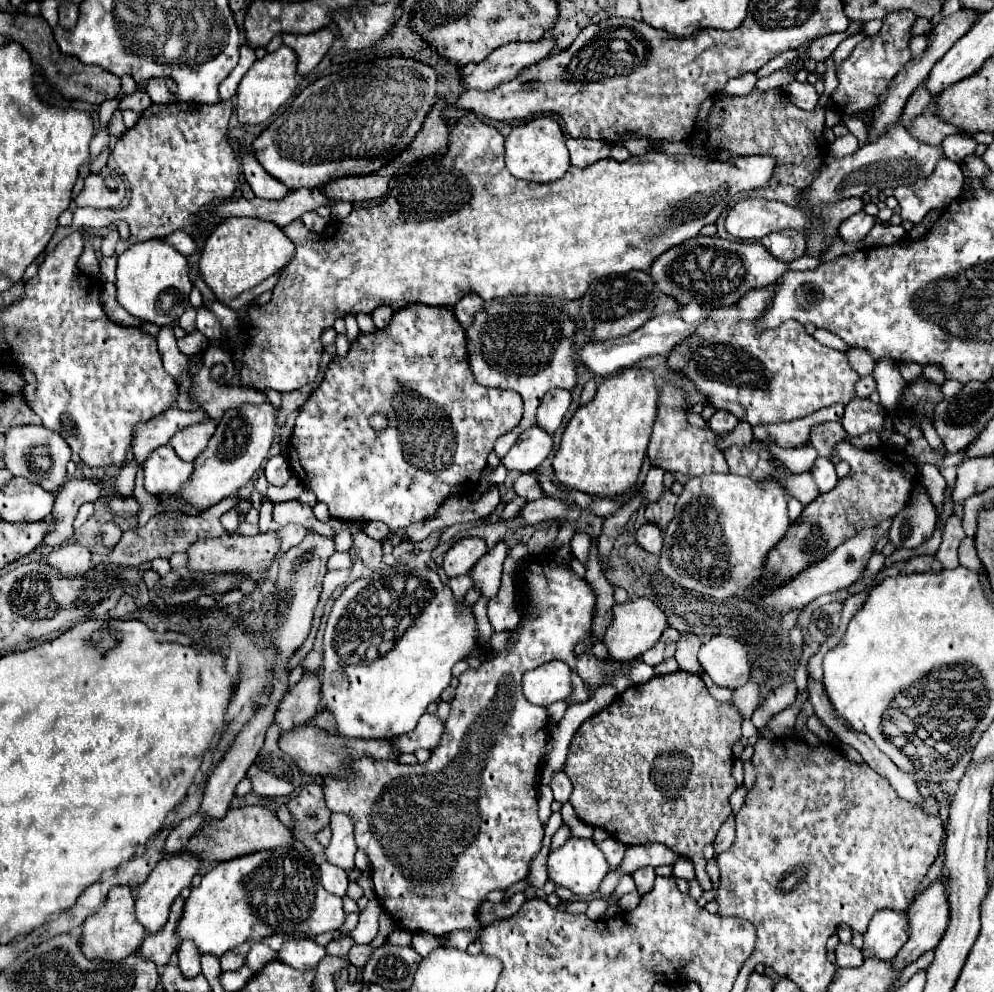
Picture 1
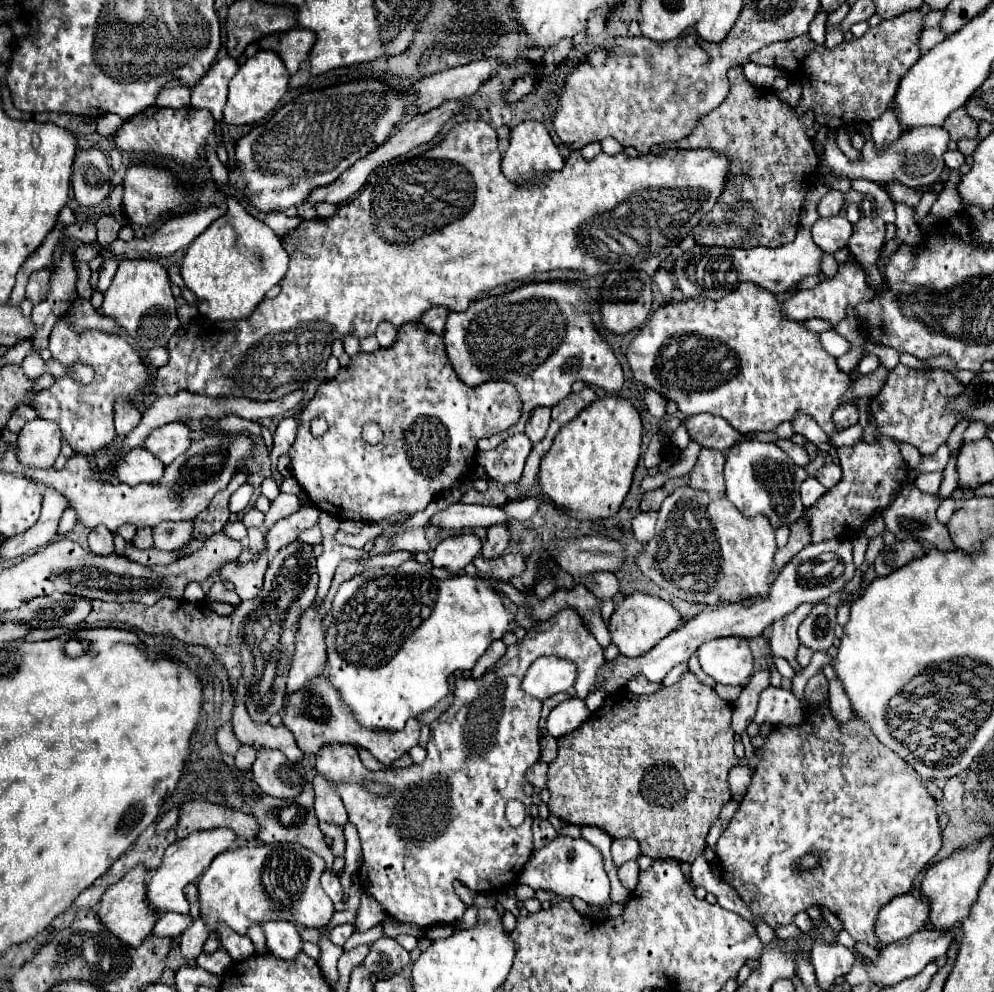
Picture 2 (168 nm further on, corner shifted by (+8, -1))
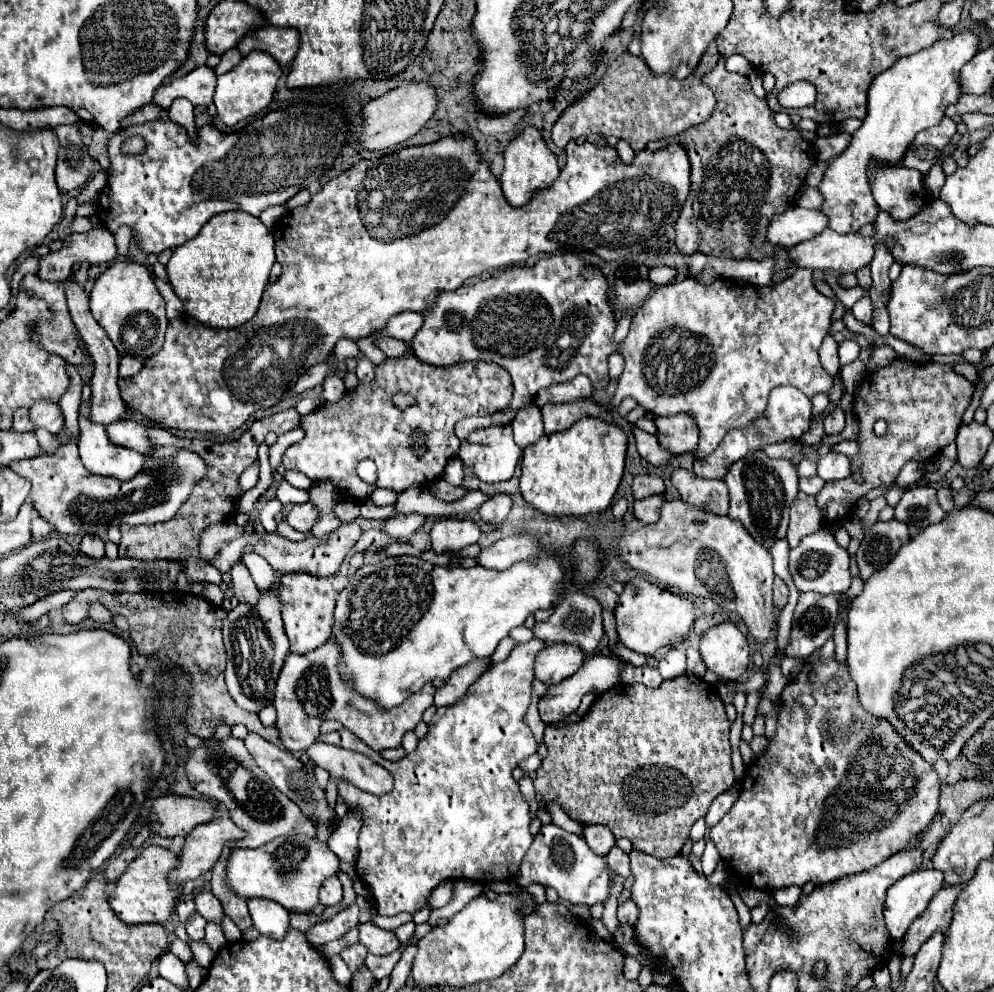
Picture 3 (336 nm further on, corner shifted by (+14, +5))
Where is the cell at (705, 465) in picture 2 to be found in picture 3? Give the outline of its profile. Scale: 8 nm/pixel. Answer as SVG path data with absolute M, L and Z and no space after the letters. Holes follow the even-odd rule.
M682 470L672 474L672 484L678 488L686 504L718 516L728 514L728 488L724 480L708 480Z

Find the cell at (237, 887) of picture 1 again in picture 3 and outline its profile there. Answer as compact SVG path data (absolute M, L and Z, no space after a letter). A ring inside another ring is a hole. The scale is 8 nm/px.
M280 836L256 850L234 850L232 856L228 858L226 874L228 874L230 888L242 898L270 898L282 904L286 910L296 908L298 912L308 912L312 906L318 904L320 884L326 878L338 874L338 870L340 870L340 858L334 856L334 852L330 852L326 842L320 842L308 836Z

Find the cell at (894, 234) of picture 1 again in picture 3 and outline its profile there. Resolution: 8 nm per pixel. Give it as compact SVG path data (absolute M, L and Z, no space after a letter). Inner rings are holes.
M970 30L938 40L932 48L920 50L912 56L900 58L892 68L882 72L868 90L868 114L864 124L852 134L850 146L836 156L818 184L824 202L820 212L828 218L828 228L838 234L858 232L864 224L872 224L878 210L872 198L868 164L872 160L888 166L900 166L906 148L912 144L920 130L932 128L942 122L948 104L960 96L958 74L960 68L978 52L978 38Z

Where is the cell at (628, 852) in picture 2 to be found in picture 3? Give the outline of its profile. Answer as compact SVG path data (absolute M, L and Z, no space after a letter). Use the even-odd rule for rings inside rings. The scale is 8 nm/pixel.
M584 824L582 838L600 856L606 856L606 852L610 850L610 846L614 846L614 842L616 842L614 834L608 828L598 826L598 824Z

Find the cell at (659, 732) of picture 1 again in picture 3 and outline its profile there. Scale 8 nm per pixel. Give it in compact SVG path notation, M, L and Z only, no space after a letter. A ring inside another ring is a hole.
M686 674L686 676L674 678L674 680L664 680L658 688L646 688L644 684L632 684L632 686L616 684L614 688L596 696L594 704L590 706L590 712L586 716L582 716L582 720L578 720L578 722L574 722L566 728L552 728L552 726L546 728L544 744L548 748L548 756L542 760L542 766L536 770L538 776L534 780L534 786L536 786L538 796L546 804L552 802L552 800L558 800L572 820L582 822L582 824L602 824L602 826L610 828L610 832L616 838L628 838L634 844L636 850L642 850L642 852L652 854L656 858L670 858L670 856L680 854L684 842L690 836L692 824L708 812L714 796L722 794L736 780L736 776L732 772L732 760L730 760L732 750L730 750L730 742L728 742L728 732L730 732L730 720L726 718L726 710L724 710L724 704L720 700L716 688L712 684L696 678L696 676ZM630 774L632 774L630 788L626 788L626 800L624 800L622 784L624 784L624 780L628 780Z

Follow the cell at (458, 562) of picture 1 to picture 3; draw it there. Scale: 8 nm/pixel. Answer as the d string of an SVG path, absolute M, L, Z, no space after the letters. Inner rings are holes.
M438 518L430 530L434 552L454 552L464 546L476 544L480 538L480 526L474 520Z

